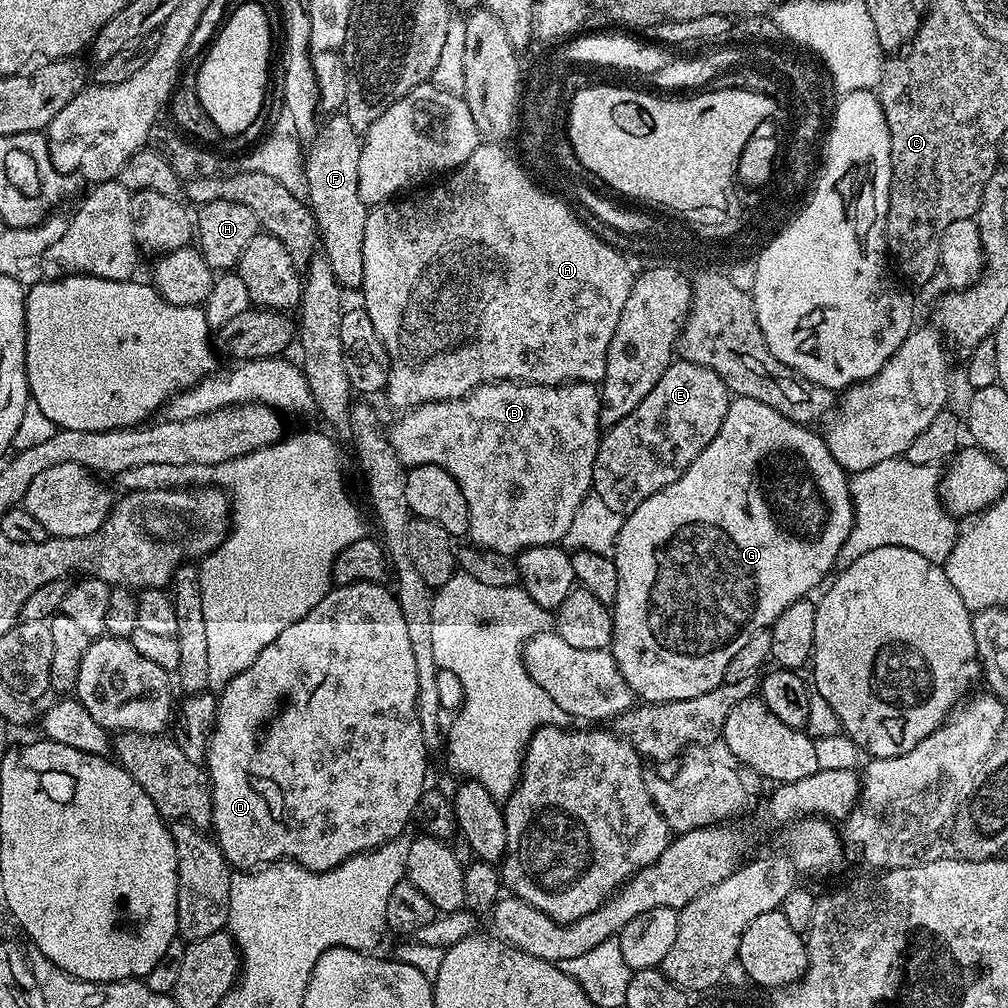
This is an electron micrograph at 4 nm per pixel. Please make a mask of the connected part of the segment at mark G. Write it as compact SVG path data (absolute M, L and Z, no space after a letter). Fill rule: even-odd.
M736 396L729 403L728 413L722 422L722 430L690 462L690 466L670 486L658 490L658 494L650 494L646 502L642 502L633 512L624 516L624 525L616 539L614 559L618 570L618 594L612 609L612 647L610 649L614 662L620 668L624 681L630 686L633 697L649 704L665 704L671 700L694 698L698 694L706 694L724 683L726 666L730 666L730 658L746 646L746 641L758 631L771 629L772 623L798 600L803 600L816 587L825 583L824 575L836 566L839 550L846 542L851 531L853 505L849 488L849 473L844 471L838 462L834 462L834 454L826 446L823 435L811 427L795 424L790 418L778 414L766 402L754 402L754 398Z

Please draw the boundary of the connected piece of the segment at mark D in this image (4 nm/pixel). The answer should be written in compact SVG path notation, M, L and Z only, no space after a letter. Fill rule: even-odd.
M370 582L347 584L341 588L333 587L325 594L324 600L318 602L318 606L314 606L314 610L310 610L310 614L306 614L306 618L286 626L286 630L282 630L282 634L278 634L278 638L274 638L274 642L270 642L270 646L266 646L266 650L262 650L262 654L258 654L258 658L254 658L254 666L250 666L245 672L235 676L224 688L224 691L219 693L216 701L216 728L213 730L208 743L208 758L206 761L206 771L212 789L212 823L210 828L214 833L216 843L220 845L222 854L227 858L233 869L255 870L263 868L266 864L275 864L278 860L293 860L295 864L301 864L302 867L308 868L311 872L329 872L331 868L337 868L342 862L346 862L350 856L357 856L359 852L371 852L374 848L381 848L383 844L393 843L397 839L395 836L402 835L404 827L411 820L414 820L417 815L420 799L424 797L426 791L424 779L428 776L430 749L427 742L424 741L422 726L418 722L418 710L416 709L416 703L418 702L418 670L414 667L414 654L410 651L406 618L402 618L400 603L394 599L393 593L389 589L387 592L384 587L383 583L371 584Z

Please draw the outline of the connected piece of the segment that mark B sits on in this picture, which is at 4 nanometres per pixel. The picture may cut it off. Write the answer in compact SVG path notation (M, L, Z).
M496 380L493 384L483 384L474 391L467 392L462 398L420 404L416 408L405 411L392 428L387 429L388 441L394 446L398 458L405 466L433 464L442 466L452 475L454 482L462 486L462 495L466 498L466 506L470 506L470 526L467 539L477 548L485 548L503 556L515 557L527 548L537 548L547 544L559 545L563 541L566 530L570 530L570 521L578 511L578 506L592 492L592 475L594 474L594 458L598 454L598 446L602 435L600 423L600 393L596 384L526 384L518 380Z

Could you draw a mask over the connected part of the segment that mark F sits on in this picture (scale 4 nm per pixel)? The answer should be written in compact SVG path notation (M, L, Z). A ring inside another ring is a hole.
M332 114L328 121L316 132L312 145L307 145L303 157L306 174L306 203L312 209L316 225L320 231L319 243L322 256L330 262L334 278L341 289L364 287L364 267L362 266L362 242L366 238L366 218L369 205L365 204L358 190L358 158L360 157L361 133L350 126L342 114Z

